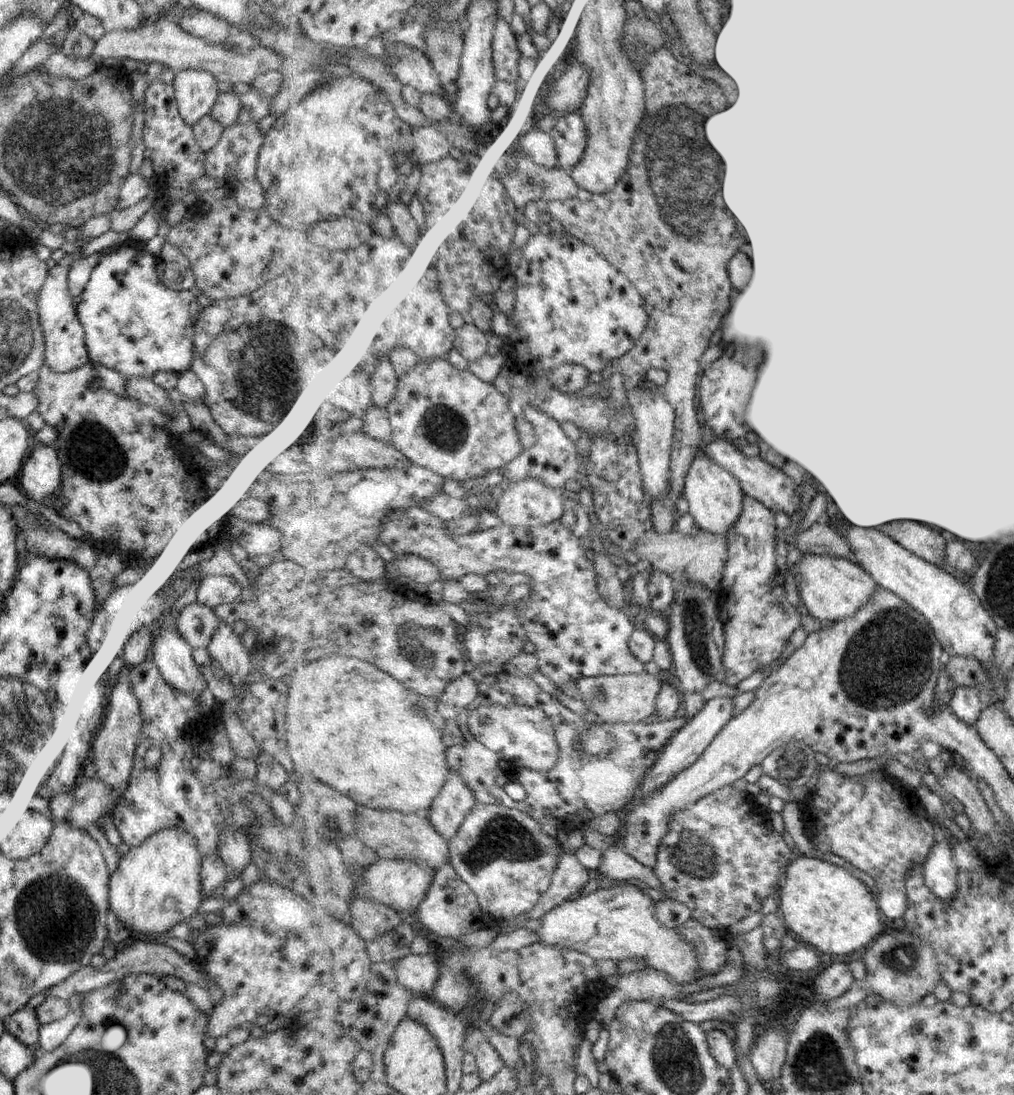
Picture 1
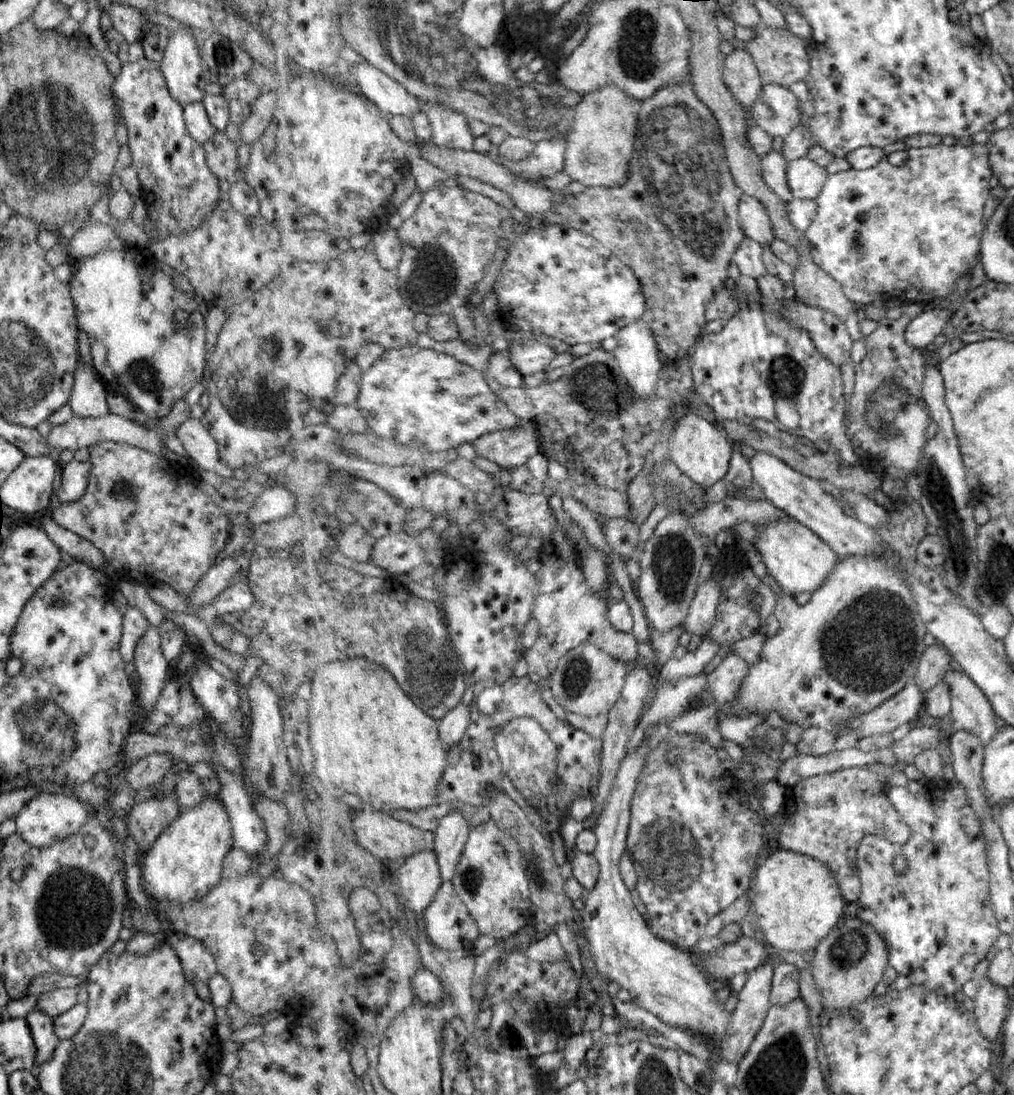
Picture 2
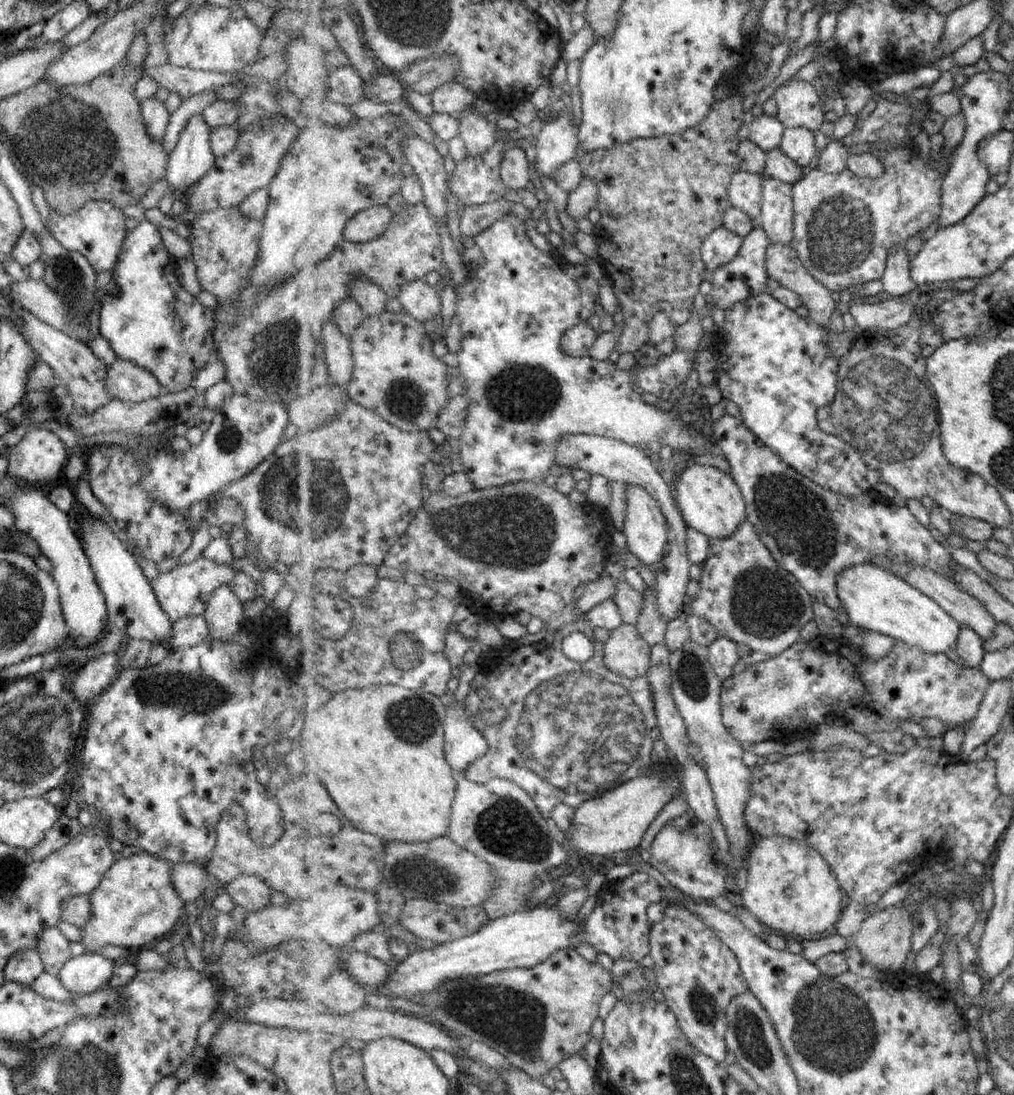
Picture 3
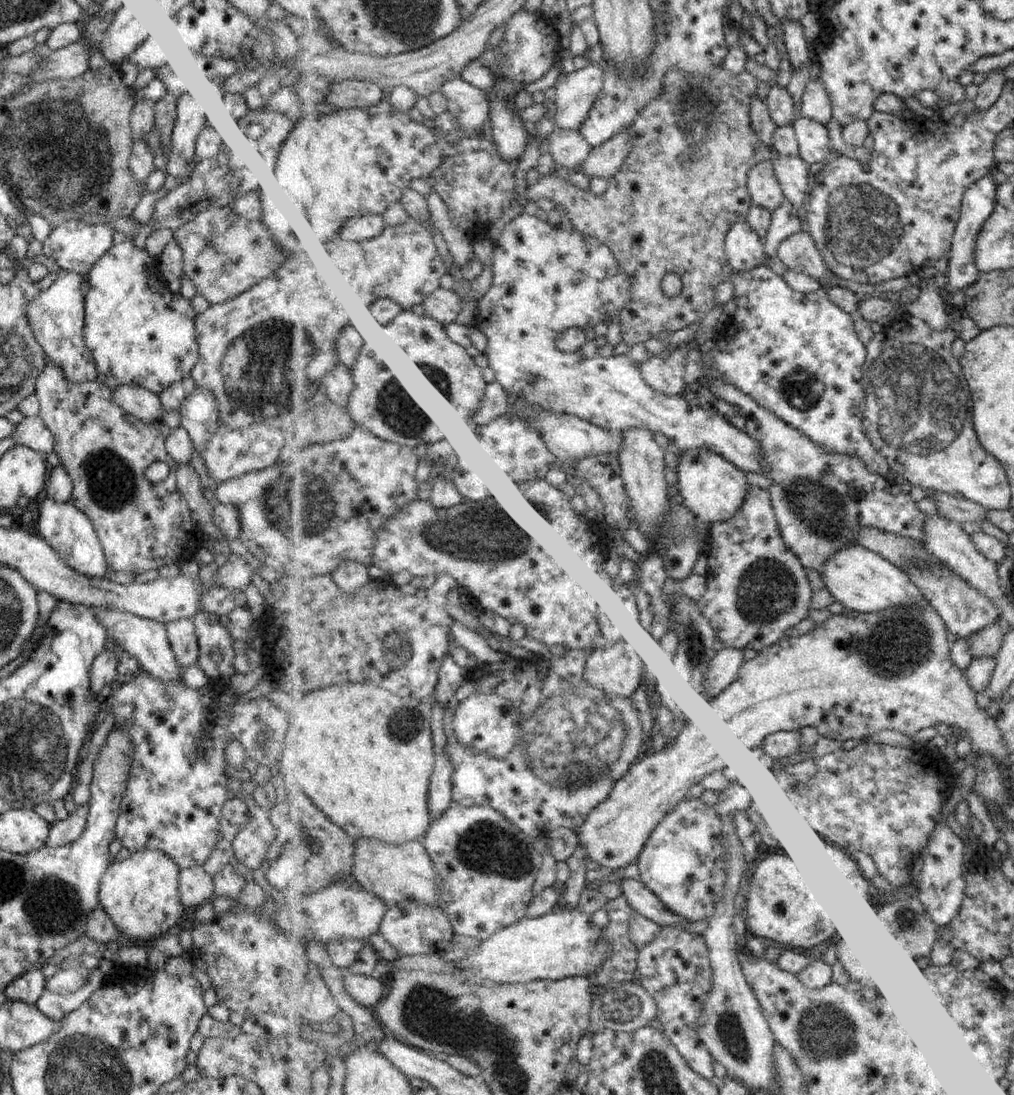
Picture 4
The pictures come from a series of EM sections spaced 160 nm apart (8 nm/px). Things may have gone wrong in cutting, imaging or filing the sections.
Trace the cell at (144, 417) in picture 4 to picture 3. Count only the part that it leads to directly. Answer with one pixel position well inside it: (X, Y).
(125, 382)

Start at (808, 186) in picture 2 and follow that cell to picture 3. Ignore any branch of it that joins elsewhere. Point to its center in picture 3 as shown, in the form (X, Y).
(799, 143)

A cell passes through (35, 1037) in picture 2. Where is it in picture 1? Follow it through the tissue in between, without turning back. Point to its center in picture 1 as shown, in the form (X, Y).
(23, 1025)

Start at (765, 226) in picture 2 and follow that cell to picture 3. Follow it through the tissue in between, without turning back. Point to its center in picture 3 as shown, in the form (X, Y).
(747, 189)

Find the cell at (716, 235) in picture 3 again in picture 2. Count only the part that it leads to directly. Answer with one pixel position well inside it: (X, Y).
(749, 259)

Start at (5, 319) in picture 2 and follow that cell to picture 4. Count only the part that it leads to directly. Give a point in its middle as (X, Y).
(3, 360)

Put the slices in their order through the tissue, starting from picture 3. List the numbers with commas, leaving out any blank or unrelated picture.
3, 4, 1, 2

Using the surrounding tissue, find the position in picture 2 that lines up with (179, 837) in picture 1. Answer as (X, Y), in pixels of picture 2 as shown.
(201, 831)

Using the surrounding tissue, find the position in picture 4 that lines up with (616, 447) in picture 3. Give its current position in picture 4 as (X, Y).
(621, 436)

